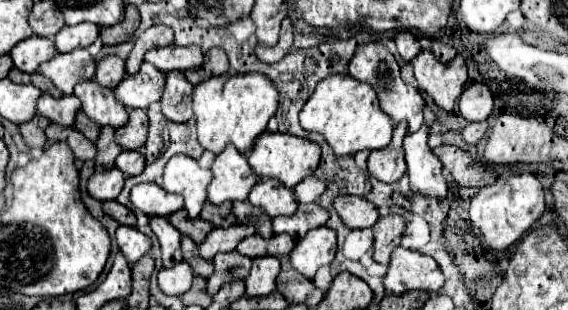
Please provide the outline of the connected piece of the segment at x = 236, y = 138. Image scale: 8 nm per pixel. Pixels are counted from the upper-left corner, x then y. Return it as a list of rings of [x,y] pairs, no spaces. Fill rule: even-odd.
[[[242,74],[242,76],[212,76],[194,86],[192,110],[198,128],[198,142],[204,150],[220,154],[226,144],[234,144],[240,154],[248,154],[256,138],[266,130],[268,120],[276,114],[278,92],[264,74]]]

